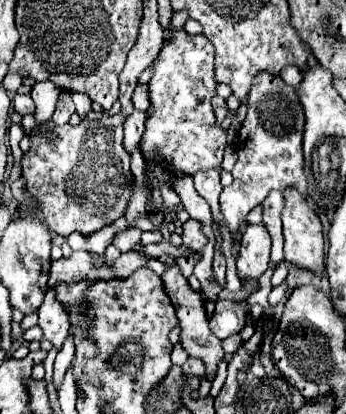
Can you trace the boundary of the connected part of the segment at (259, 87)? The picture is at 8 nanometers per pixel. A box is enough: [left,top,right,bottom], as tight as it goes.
[220,74,308,256]

